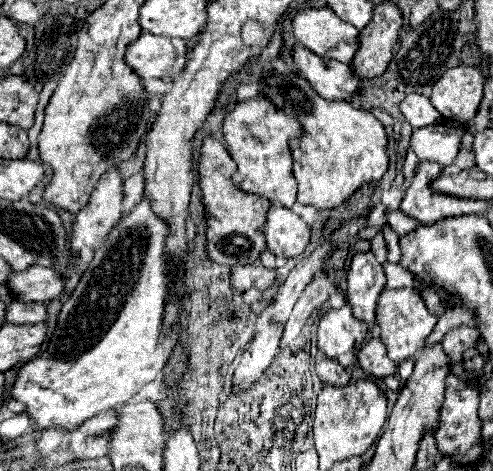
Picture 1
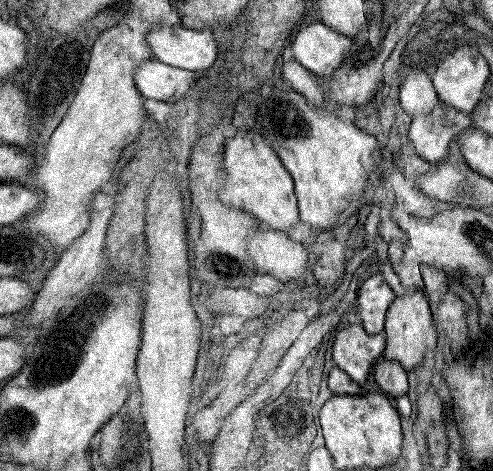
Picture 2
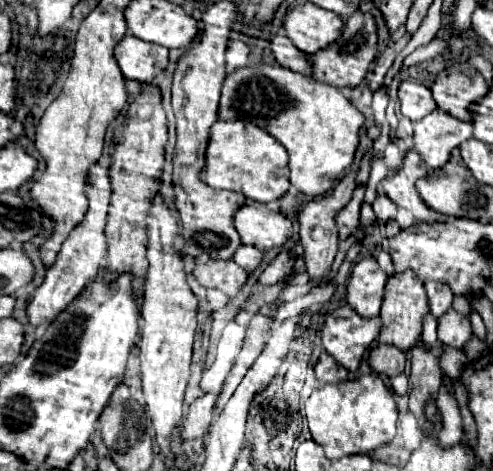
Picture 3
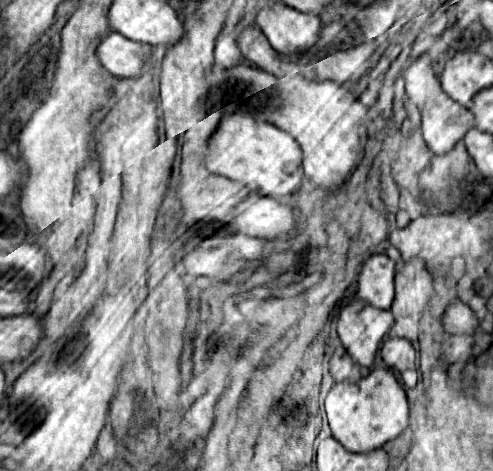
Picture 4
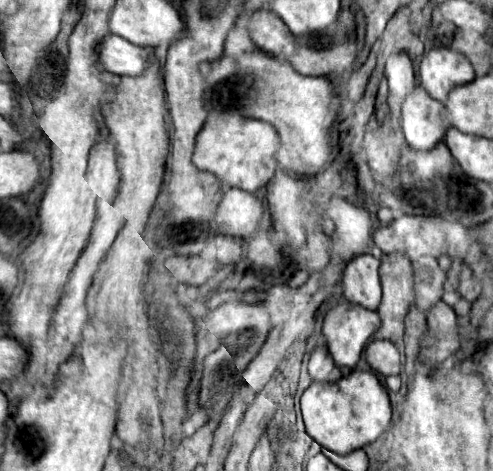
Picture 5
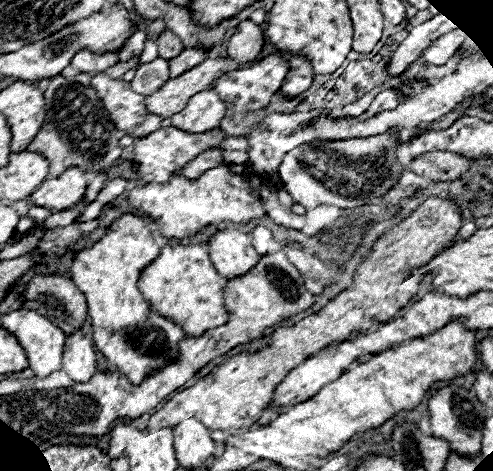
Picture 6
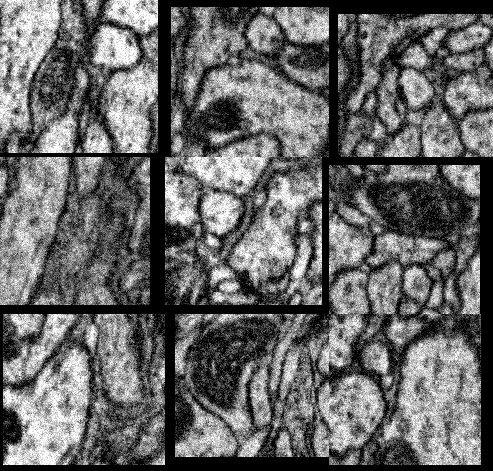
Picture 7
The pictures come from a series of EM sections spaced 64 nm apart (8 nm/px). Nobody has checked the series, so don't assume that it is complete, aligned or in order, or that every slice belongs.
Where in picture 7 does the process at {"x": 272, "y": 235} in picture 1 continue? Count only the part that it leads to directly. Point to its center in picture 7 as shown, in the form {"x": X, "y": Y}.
{"x": 221, "y": 213}

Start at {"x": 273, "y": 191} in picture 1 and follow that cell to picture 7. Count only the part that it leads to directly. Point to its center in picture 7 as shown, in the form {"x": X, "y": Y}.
{"x": 232, "y": 159}

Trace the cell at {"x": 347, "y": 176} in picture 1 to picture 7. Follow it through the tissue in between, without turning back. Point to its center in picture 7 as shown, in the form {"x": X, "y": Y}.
{"x": 234, "y": 101}

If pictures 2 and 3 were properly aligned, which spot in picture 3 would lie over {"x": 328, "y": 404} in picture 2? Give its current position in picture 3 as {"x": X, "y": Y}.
{"x": 315, "y": 393}

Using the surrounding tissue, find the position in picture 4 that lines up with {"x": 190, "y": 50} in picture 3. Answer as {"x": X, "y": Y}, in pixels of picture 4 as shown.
{"x": 178, "y": 49}

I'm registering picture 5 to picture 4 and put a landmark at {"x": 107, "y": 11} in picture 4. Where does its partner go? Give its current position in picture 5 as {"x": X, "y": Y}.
{"x": 111, "y": 17}

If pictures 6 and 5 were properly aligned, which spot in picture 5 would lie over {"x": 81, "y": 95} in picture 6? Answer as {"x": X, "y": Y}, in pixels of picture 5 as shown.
{"x": 457, "y": 210}

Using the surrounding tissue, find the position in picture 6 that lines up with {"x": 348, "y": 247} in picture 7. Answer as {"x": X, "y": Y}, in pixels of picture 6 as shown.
{"x": 162, "y": 148}

